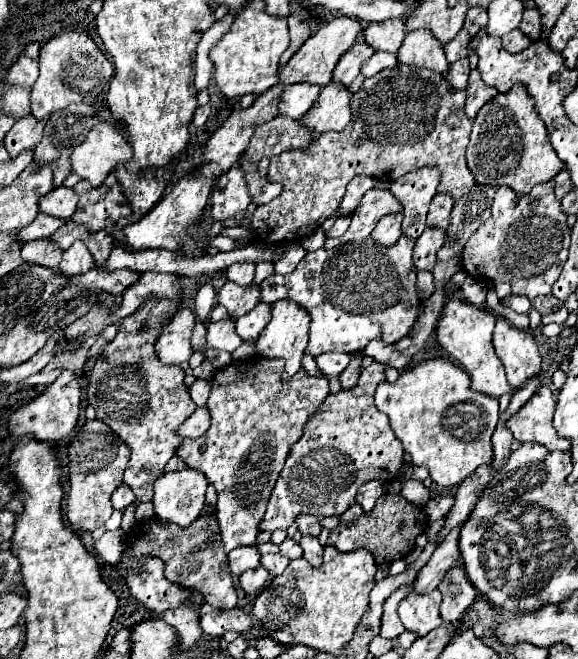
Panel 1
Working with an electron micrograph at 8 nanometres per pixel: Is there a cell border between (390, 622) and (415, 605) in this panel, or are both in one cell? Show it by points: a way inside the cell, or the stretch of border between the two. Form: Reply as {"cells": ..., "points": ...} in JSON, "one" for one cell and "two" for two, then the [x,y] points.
{"cells":"two","points":[[406,630],[399,619],[398,606],[410,594]]}

